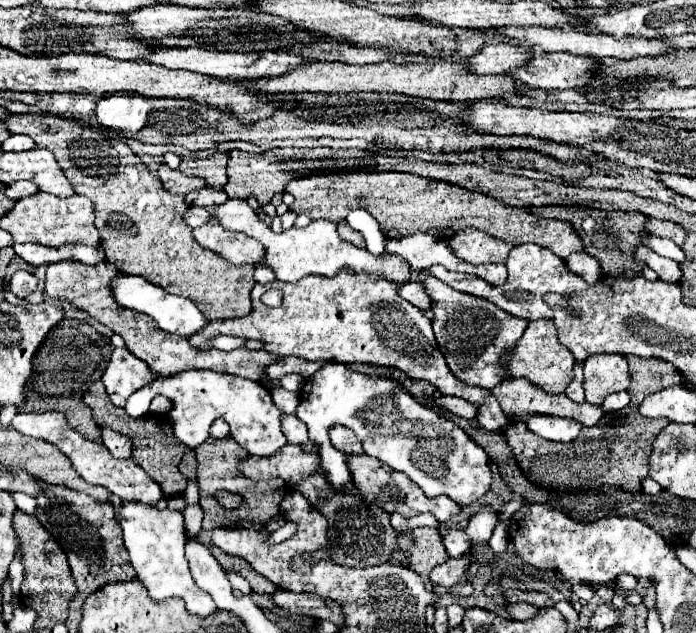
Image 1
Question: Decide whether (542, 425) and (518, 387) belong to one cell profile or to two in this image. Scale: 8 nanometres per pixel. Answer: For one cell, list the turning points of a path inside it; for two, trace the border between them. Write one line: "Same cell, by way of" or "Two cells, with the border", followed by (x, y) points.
Two cells, with the border (525, 422), (531, 415), (548, 415), (570, 417), (571, 419), (578, 420), (578, 422), (581, 422), (583, 426)

